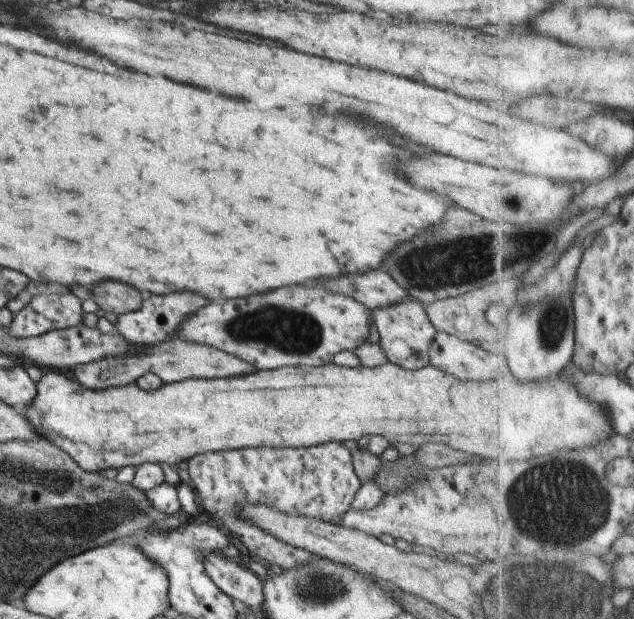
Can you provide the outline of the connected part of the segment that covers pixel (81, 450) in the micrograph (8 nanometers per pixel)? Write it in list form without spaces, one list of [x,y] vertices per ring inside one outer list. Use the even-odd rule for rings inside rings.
[[[389,362],[375,368],[327,363],[318,367],[254,369],[243,376],[162,383],[151,392],[141,390],[135,382],[103,390],[87,390],[66,371],[42,369],[41,378],[35,383],[33,402],[21,411],[35,434],[67,453],[81,470],[90,473],[99,473],[107,468],[136,467],[147,461],[174,466],[193,454],[228,451],[241,446],[311,448],[327,442],[357,441],[369,435],[381,436],[388,443],[401,442],[415,447],[427,443],[440,444],[481,459],[509,458],[523,463],[539,456],[597,446],[616,434],[607,406],[585,400],[577,386],[559,378],[539,383],[524,383],[515,376],[485,382],[460,381],[433,366],[407,370]]]

